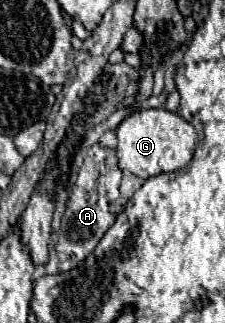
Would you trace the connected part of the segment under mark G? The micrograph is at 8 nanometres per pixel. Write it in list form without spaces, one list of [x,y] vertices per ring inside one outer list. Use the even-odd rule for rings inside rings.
[[[141,109],[131,113],[117,127],[117,159],[123,171],[131,171],[141,179],[149,179],[159,173],[183,169],[197,147],[197,131],[181,115],[167,109]]]

